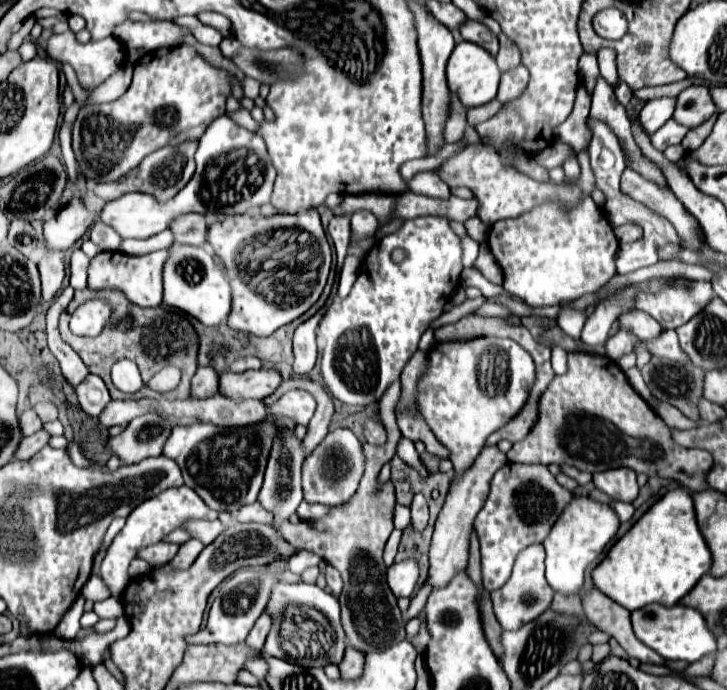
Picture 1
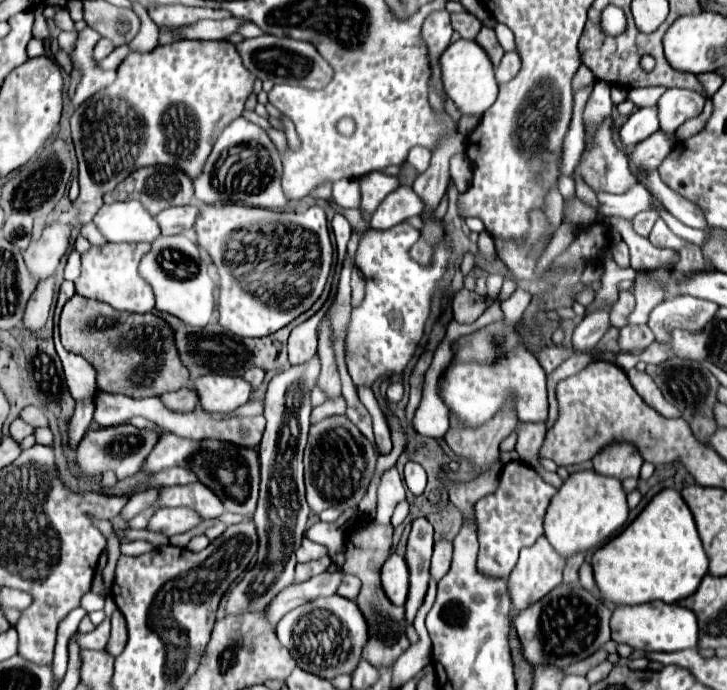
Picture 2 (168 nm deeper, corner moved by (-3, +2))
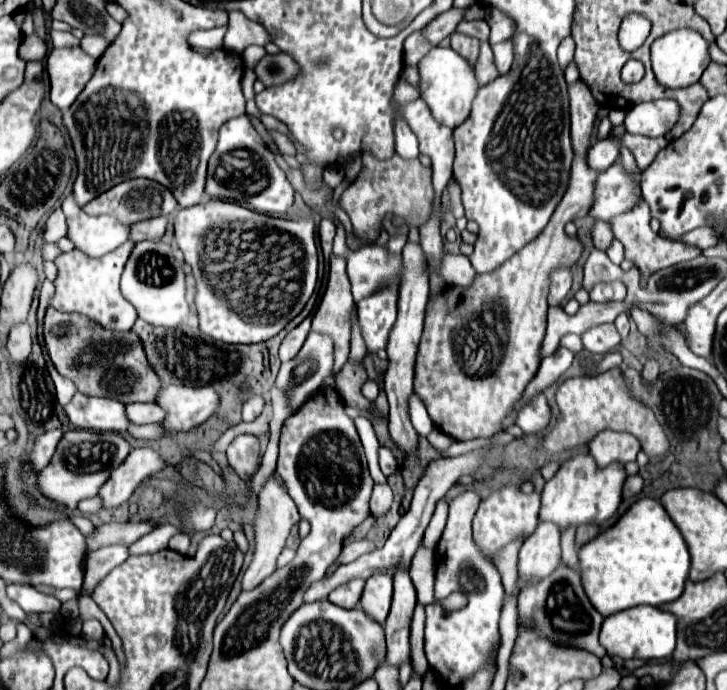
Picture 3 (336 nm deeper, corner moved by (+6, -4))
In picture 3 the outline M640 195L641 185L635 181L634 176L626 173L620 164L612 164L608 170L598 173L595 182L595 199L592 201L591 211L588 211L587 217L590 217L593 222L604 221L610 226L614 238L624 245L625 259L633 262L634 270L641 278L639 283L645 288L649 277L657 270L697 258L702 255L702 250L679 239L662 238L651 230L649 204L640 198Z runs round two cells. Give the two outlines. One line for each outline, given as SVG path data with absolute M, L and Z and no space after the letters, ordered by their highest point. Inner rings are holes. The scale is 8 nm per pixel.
M612 164L611 168L599 172L595 182L595 199L592 201L591 211L587 217L593 222L611 220L613 216L622 214L632 208L641 195L641 185L637 183L631 173L626 173L620 164Z
M639 198L632 208L617 216L613 216L607 221L611 232L616 240L620 240L624 245L625 259L630 260L635 265L634 270L640 276L640 285L645 288L649 277L656 273L657 270L668 268L675 263L685 262L690 259L697 258L702 255L702 250L698 246L690 246L686 242L681 242L679 239L670 240L662 238L659 234L651 230L651 214L649 204L642 198Z

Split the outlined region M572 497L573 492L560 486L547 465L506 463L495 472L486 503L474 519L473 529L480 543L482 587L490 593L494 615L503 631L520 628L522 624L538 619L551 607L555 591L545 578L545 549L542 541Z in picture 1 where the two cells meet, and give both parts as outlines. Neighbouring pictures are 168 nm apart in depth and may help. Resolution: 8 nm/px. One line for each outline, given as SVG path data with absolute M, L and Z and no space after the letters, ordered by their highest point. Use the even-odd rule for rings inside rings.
M506 463L495 472L486 503L473 524L480 543L483 589L491 593L507 582L521 550L542 543L572 497L573 492L560 486L547 465Z
M542 543L531 544L523 548L513 564L510 578L498 590L490 593L493 612L503 631L520 628L532 620L538 619L547 608L551 607L555 591L545 578L545 549Z

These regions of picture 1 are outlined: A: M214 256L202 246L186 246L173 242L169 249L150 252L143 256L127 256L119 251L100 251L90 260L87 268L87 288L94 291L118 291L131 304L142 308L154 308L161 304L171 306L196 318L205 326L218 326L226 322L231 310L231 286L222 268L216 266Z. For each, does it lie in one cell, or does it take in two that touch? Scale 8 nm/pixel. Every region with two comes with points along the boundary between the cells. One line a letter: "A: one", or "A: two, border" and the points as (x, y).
A: two, border (169, 249), (161, 267), (162, 303)

